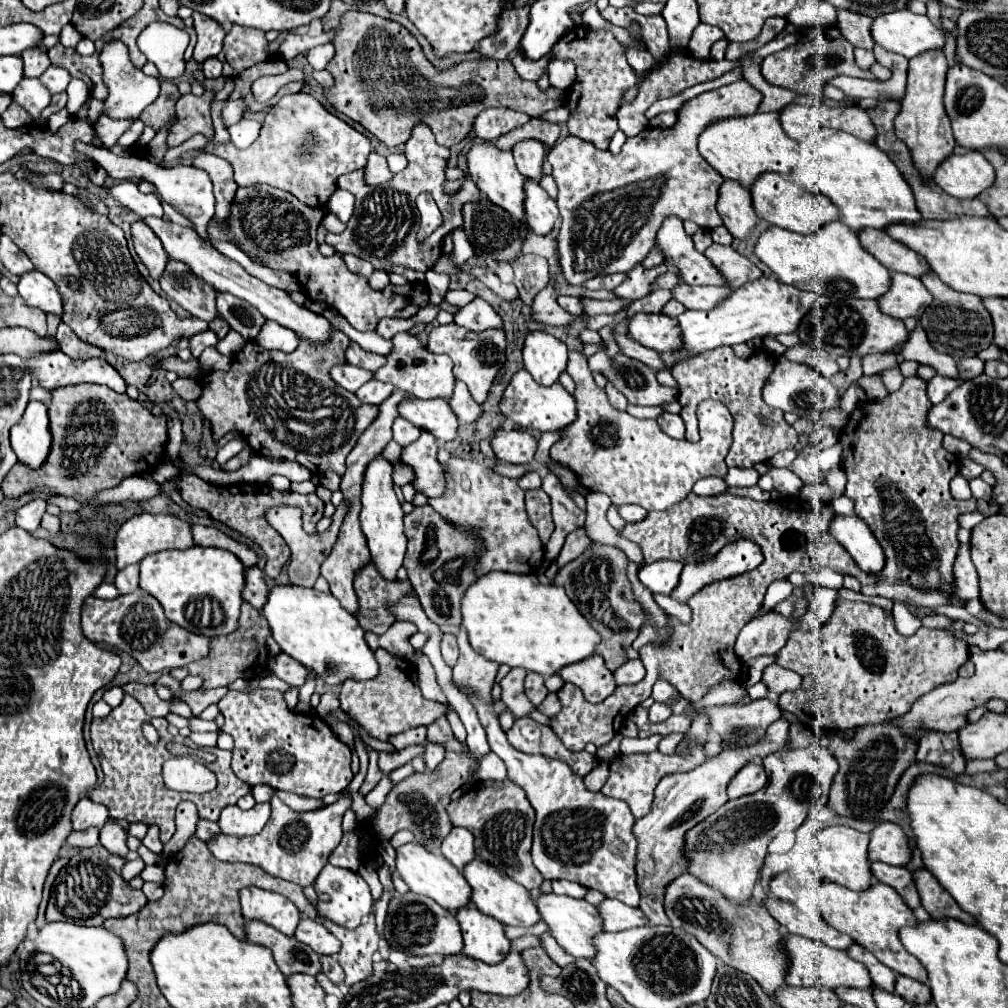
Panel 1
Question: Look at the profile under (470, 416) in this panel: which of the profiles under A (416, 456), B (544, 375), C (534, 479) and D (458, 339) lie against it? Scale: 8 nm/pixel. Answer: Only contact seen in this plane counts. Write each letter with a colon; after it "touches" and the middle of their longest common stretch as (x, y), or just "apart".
A: apart
B: apart
C: apart
D: touches (469, 390)

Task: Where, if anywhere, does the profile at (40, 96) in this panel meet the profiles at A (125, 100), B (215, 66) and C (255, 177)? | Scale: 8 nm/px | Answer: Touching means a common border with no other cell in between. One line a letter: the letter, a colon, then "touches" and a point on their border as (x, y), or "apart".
A: apart
B: apart
C: apart

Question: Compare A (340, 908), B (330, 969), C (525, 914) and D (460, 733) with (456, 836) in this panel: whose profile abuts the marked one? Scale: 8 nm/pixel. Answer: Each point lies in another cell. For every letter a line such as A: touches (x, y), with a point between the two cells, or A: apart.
A: apart
B: apart
C: touches (468, 862)
D: apart

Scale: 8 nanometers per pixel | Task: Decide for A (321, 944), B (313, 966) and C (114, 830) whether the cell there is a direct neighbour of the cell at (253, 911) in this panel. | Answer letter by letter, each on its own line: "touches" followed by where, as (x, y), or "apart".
A: touches (296, 927)
B: touches (270, 926)
C: apart

